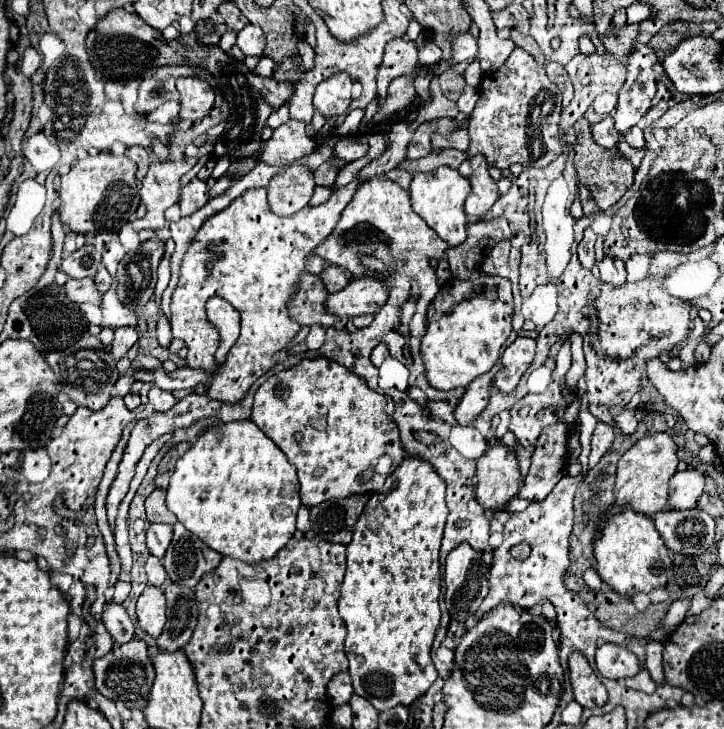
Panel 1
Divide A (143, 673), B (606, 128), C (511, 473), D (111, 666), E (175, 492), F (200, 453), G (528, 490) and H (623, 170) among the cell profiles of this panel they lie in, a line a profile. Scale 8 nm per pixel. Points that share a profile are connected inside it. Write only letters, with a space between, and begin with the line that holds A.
A D
B
C
E F
G
H

